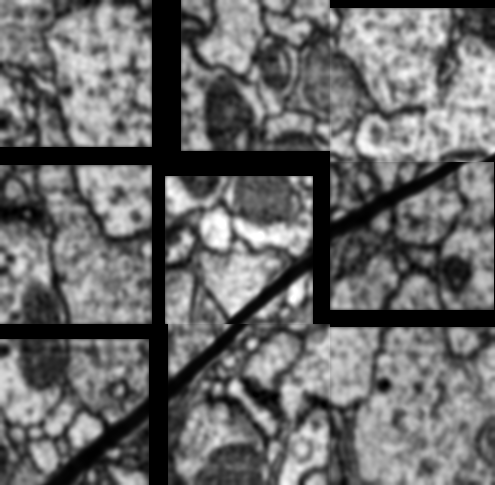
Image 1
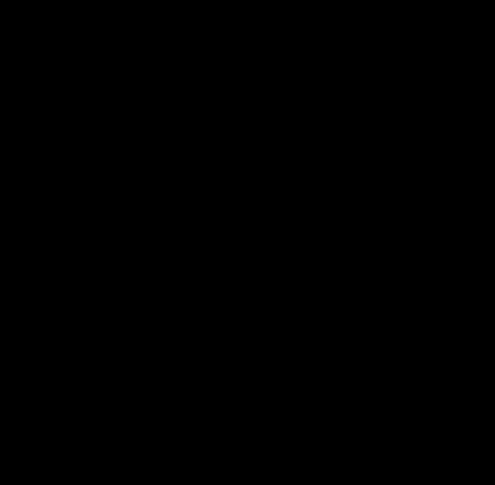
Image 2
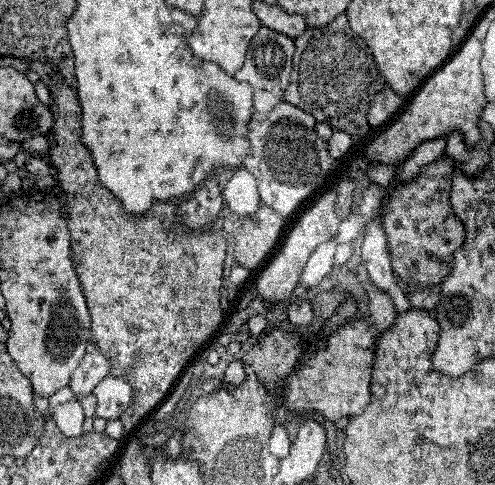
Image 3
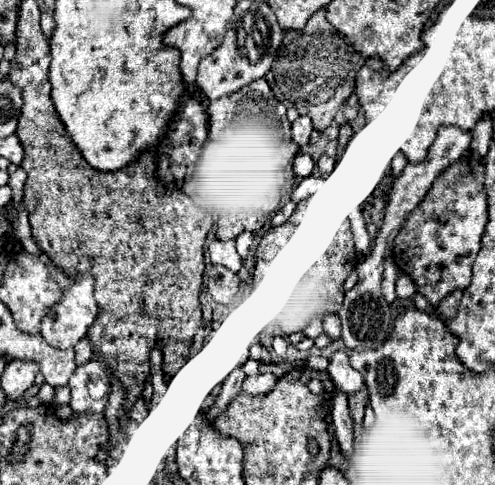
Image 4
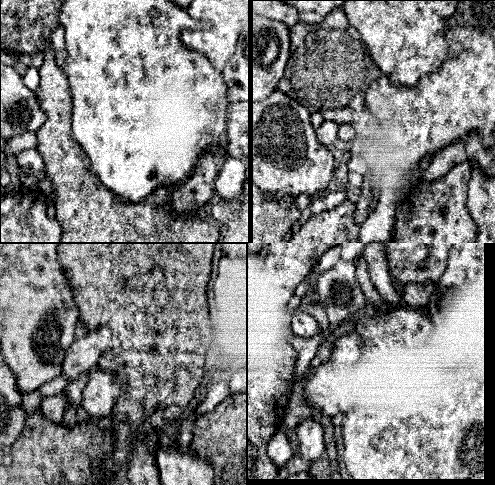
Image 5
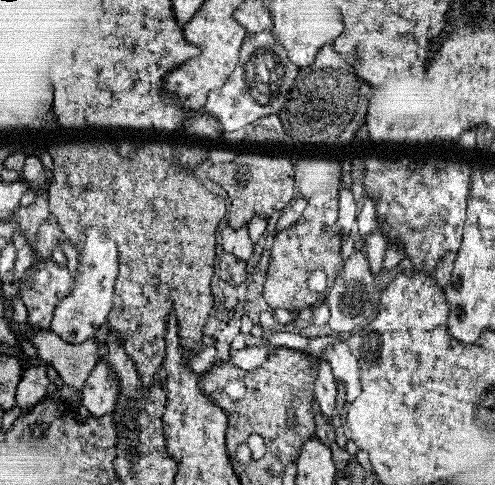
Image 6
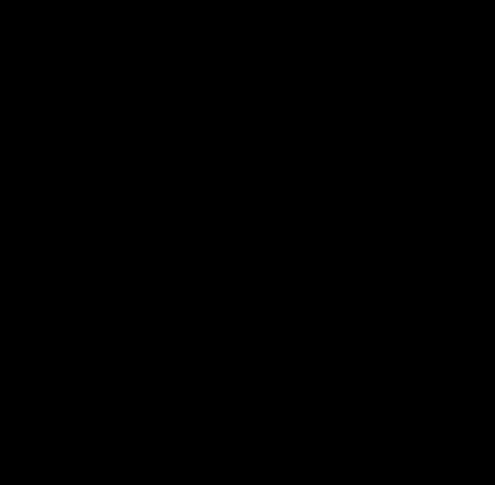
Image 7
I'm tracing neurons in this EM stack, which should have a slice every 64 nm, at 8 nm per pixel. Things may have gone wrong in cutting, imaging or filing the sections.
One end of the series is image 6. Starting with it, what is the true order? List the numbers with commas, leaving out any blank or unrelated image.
6, 4, 5, 3, 1

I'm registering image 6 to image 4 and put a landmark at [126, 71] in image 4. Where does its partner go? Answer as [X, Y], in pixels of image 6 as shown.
[134, 106]

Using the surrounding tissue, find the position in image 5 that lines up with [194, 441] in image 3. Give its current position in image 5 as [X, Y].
[200, 448]

